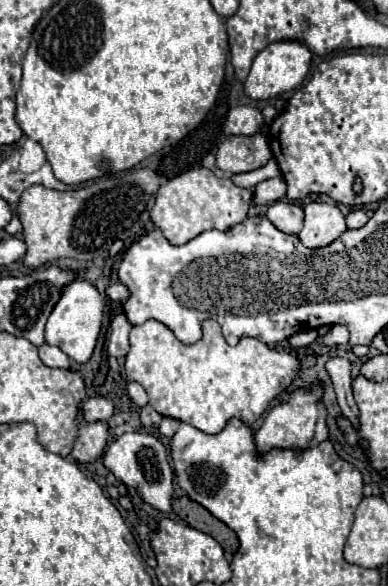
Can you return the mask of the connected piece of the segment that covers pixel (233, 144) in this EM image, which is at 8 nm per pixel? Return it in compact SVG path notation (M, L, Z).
M226 136L218 146L216 166L230 174L250 172L264 166L272 158L266 136Z

